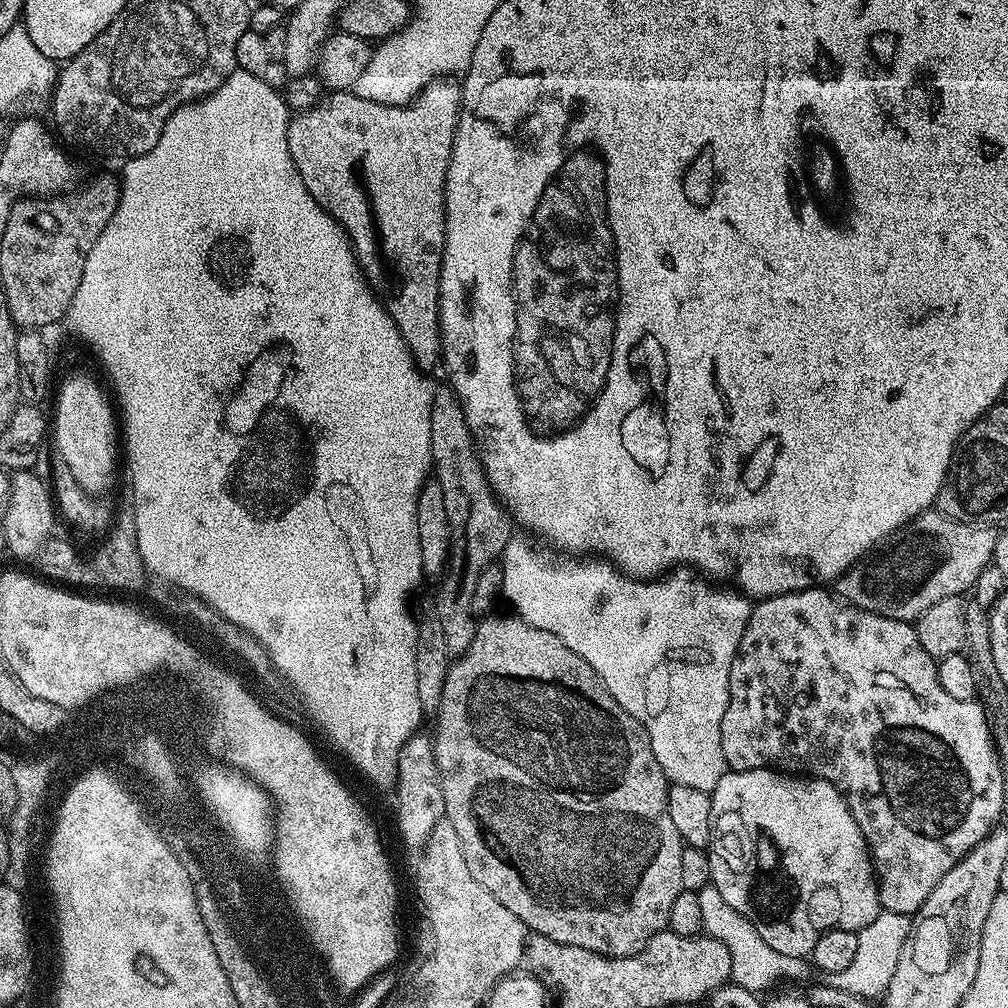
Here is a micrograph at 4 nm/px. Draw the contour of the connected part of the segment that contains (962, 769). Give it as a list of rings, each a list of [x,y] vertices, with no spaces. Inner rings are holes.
[[[820,586],[804,588],[801,592],[771,596],[769,600],[761,600],[753,607],[750,622],[730,666],[730,702],[726,706],[726,714],[722,714],[722,754],[729,769],[734,772],[774,768],[789,774],[807,774],[835,786],[848,803],[850,814],[854,822],[858,822],[868,851],[872,853],[872,863],[880,885],[881,909],[911,917],[920,909],[922,902],[930,898],[934,886],[938,886],[938,882],[942,882],[942,878],[954,870],[957,862],[1001,823],[1002,770],[999,764],[980,764],[980,752],[976,752],[976,748],[984,748],[984,756],[988,756],[988,741],[993,736],[964,736],[964,732],[984,732],[986,724],[976,724],[976,702],[950,698],[950,694],[942,690],[942,682],[938,682],[936,677],[937,661],[926,654],[926,650],[922,650],[916,629],[909,621],[886,618],[877,612],[864,612],[839,599],[831,600],[824,591]],[[948,724],[964,724],[964,728],[948,728]],[[936,732],[940,732],[940,736],[948,736],[948,732],[960,732],[960,736],[948,736],[944,744],[936,744]],[[968,756],[972,756],[976,764],[968,764]]]

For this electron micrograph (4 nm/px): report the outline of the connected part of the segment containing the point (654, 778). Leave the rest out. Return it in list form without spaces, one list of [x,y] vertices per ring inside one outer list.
[[[489,615],[477,623],[474,642],[470,642],[467,650],[449,663],[446,686],[442,686],[440,705],[434,710],[434,716],[436,716],[436,732],[434,731],[436,765],[440,771],[440,785],[442,786],[446,822],[450,826],[454,826],[454,834],[458,834],[460,849],[466,858],[466,866],[470,866],[470,874],[474,878],[474,882],[478,882],[486,891],[494,894],[494,898],[498,898],[498,902],[502,902],[502,906],[506,906],[506,910],[510,910],[510,914],[514,914],[521,920],[529,933],[554,938],[554,942],[562,942],[566,946],[582,946],[582,950],[597,952],[599,956],[633,956],[638,954],[648,945],[650,938],[654,938],[654,934],[667,929],[670,909],[674,906],[674,898],[678,898],[678,894],[682,891],[682,850],[685,843],[681,840],[678,829],[674,827],[674,822],[670,818],[670,810],[666,810],[670,781],[666,778],[662,766],[658,766],[658,758],[654,758],[654,750],[650,746],[650,738],[646,734],[646,730],[633,716],[626,714],[626,710],[622,710],[622,706],[618,706],[618,702],[614,702],[610,690],[606,690],[606,686],[600,681],[598,674],[577,652],[570,650],[570,646],[566,646],[566,642],[562,642],[562,638],[554,638],[554,634],[550,634],[546,630],[531,628],[518,615],[496,615]]]

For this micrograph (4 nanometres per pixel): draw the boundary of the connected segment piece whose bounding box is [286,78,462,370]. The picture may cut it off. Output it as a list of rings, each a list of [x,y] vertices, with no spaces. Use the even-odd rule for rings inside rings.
[[[437,78],[428,83],[408,104],[379,104],[356,95],[352,90],[336,90],[329,95],[332,96],[329,100],[321,99],[315,106],[297,111],[293,115],[296,117],[292,121],[289,119],[286,124],[290,158],[294,162],[298,174],[303,178],[306,190],[310,190],[314,199],[344,229],[352,245],[352,250],[356,254],[356,261],[359,262],[364,278],[368,281],[368,287],[376,293],[380,303],[398,326],[406,346],[412,352],[412,359],[424,370],[429,370],[428,368],[434,367],[435,364],[437,367],[442,360],[440,350],[440,267],[444,257],[444,191],[446,190],[446,174],[452,161],[456,127],[460,117],[461,91],[461,85],[455,79]]]

